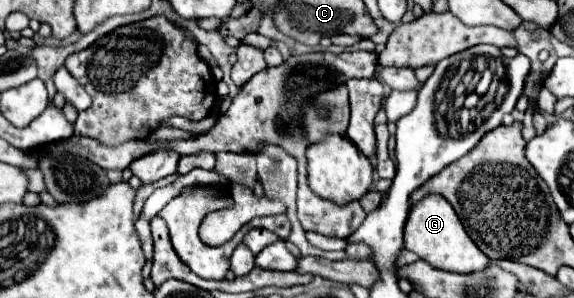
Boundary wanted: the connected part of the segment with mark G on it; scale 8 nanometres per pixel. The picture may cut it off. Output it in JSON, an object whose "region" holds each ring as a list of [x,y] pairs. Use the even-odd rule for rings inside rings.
{"region":[[[428,195],[412,207],[404,229],[404,241],[406,249],[414,251],[420,259],[428,261],[432,267],[442,271],[482,271],[490,263],[490,259],[472,243],[452,205],[442,195]]]}

